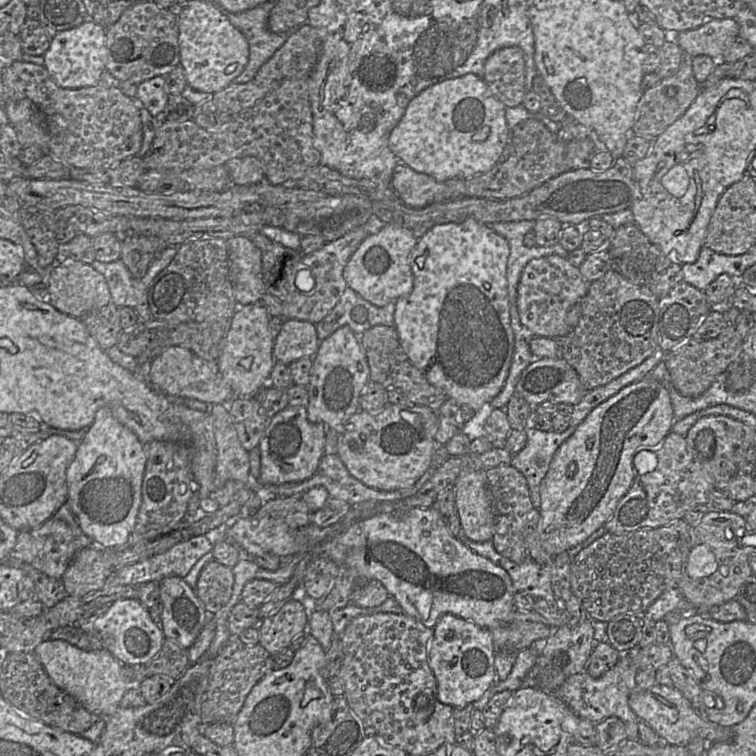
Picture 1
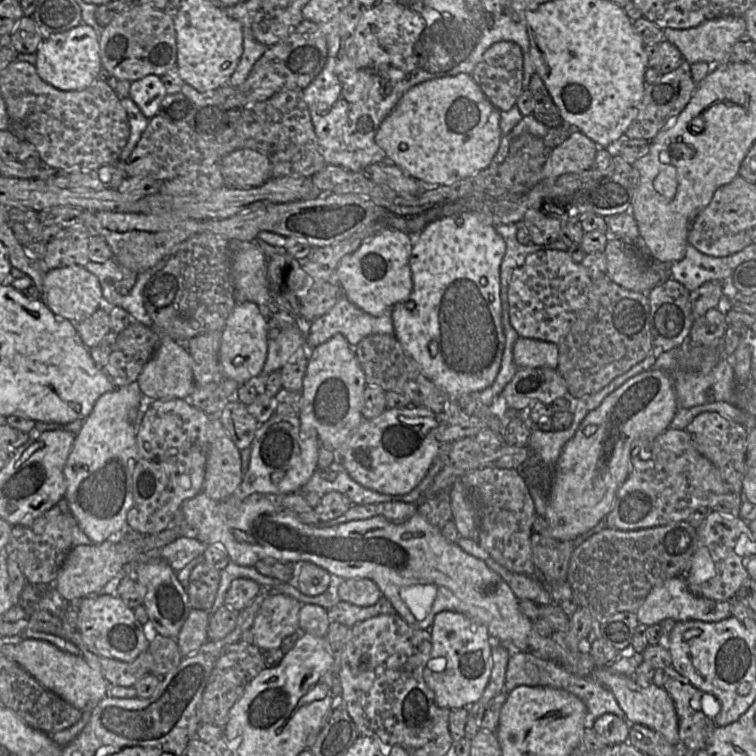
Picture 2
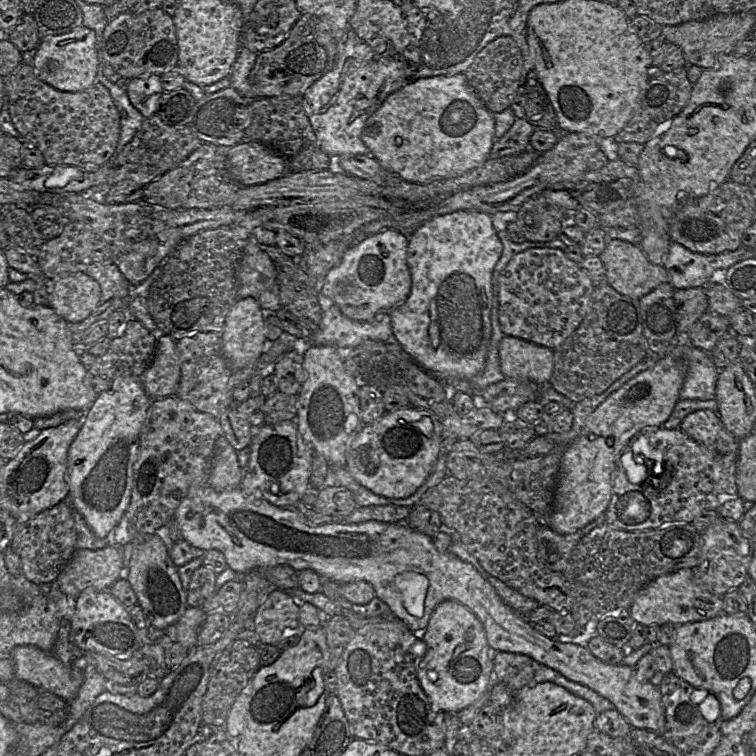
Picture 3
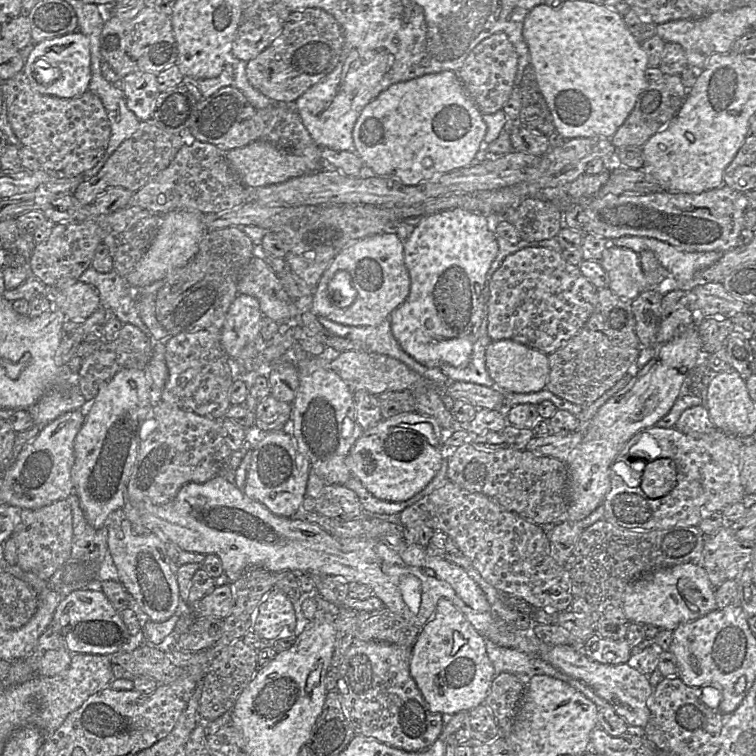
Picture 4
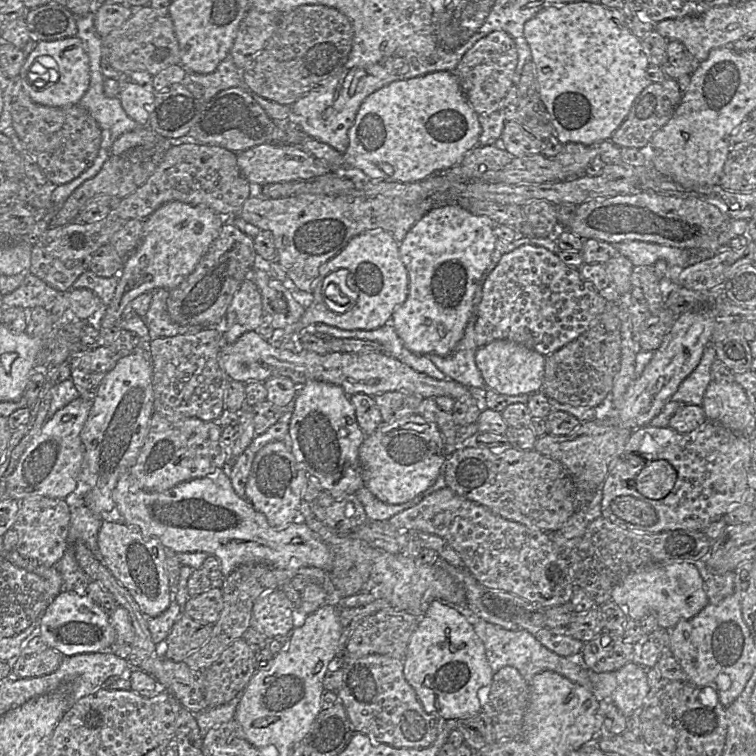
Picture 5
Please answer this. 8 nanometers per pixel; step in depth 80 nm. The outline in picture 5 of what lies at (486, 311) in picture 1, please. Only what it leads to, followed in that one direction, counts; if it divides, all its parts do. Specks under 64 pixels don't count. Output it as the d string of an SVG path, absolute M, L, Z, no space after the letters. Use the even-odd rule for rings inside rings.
M439 204L425 214L399 245L399 255L408 271L409 293L406 301L392 315L391 325L405 347L416 354L449 355L462 339L467 323L476 316L482 297L482 275L491 263L497 237L494 222L474 215L457 204Z

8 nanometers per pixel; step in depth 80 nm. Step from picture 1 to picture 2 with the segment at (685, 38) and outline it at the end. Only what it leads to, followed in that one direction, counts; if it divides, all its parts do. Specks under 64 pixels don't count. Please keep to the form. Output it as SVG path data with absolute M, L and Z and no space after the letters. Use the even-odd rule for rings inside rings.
M725 16L706 20L698 26L687 29L663 29L665 39L674 44L685 61L690 64L707 62L716 66L728 60L734 44L746 34L746 22L742 16Z

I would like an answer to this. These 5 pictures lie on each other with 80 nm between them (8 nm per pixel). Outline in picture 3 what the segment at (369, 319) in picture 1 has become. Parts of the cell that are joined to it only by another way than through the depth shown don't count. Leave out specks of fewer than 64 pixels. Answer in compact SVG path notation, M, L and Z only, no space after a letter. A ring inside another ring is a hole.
M319 294L322 308L320 329L311 334L311 346L334 346L354 350L366 340L389 345L399 343L392 330L391 311L379 314L372 321L356 321L346 317L339 306Z

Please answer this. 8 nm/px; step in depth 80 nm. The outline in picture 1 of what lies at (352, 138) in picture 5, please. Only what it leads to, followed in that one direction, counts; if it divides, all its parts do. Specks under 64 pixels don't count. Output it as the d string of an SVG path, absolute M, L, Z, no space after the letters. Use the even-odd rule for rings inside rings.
M468 73L434 84L408 104L389 136L389 147L400 161L438 182L469 179L491 170L509 143L506 106L490 91L482 77Z

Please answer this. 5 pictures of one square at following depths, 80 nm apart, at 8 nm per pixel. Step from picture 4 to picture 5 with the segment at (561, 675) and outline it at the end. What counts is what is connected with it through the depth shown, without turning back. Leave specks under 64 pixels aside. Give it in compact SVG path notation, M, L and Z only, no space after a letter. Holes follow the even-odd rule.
M479 619L473 627L484 644L486 658L493 673L504 666L512 666L529 684L534 675L543 671L553 671L594 694L594 686L589 678L589 669L581 662L581 656L560 656L546 648L526 630L508 630L482 619Z

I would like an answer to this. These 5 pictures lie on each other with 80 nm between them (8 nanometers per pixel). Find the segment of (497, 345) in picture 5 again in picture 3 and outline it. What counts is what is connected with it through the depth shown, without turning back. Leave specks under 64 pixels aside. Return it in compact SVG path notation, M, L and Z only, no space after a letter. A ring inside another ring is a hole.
M504 336L498 351L505 379L526 379L549 386L554 370L554 350L518 337Z

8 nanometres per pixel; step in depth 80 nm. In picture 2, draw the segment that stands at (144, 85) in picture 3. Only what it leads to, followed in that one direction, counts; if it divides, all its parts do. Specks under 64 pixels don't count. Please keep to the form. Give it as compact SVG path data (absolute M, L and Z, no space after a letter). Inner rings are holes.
M147 75L130 85L129 97L148 119L158 114L159 106L166 95L161 77L157 75Z

